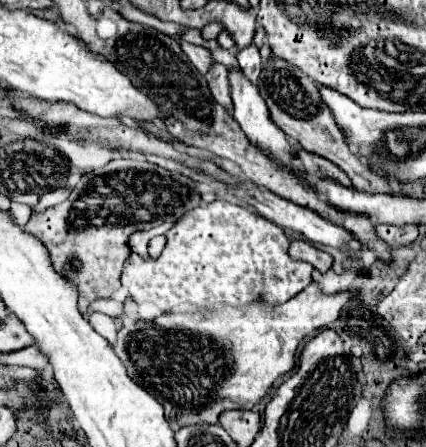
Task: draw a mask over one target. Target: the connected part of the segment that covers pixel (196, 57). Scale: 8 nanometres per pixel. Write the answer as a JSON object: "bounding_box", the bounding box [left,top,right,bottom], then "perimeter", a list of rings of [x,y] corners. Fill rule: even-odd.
{"bounding_box":[180,41,212,75],"perimeter":[[[180,41],[182,45],[182,51],[188,55],[188,59],[198,67],[198,71],[204,75],[206,69],[210,69],[212,65],[212,55],[208,55],[202,47],[196,47],[196,45],[190,45],[186,41]]]}

